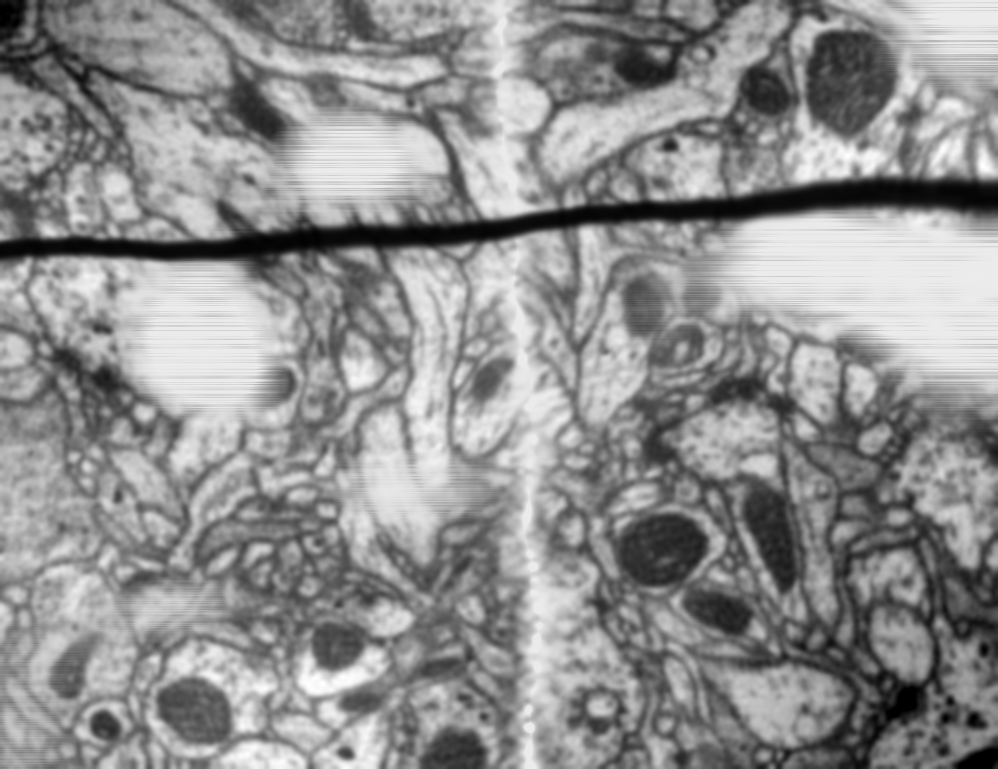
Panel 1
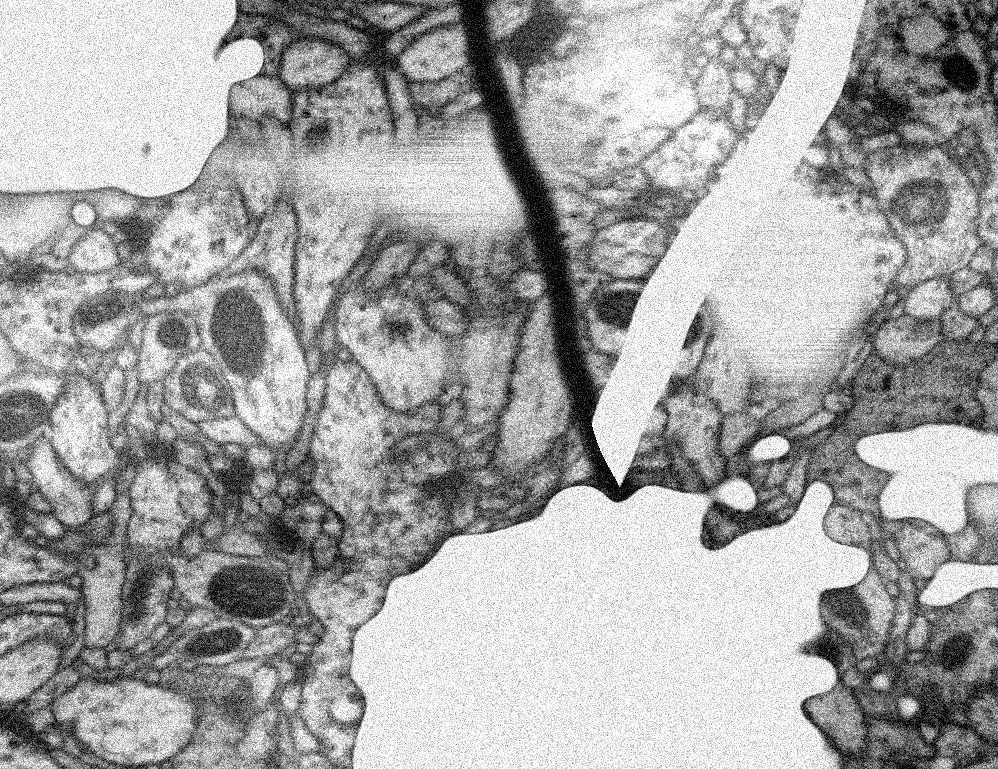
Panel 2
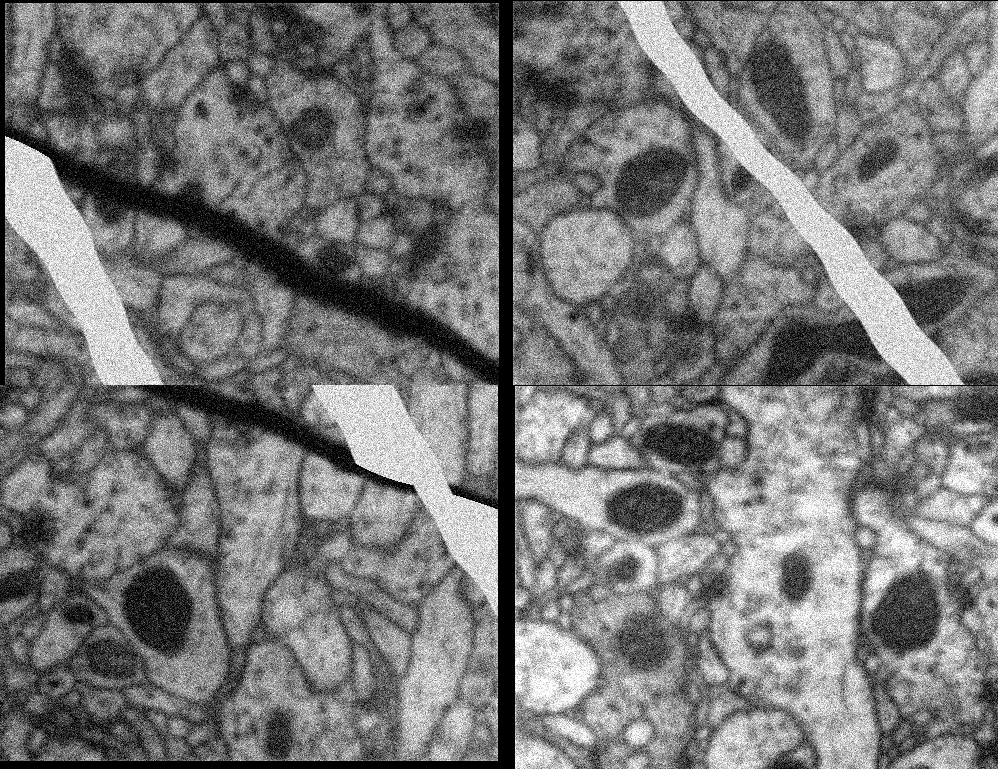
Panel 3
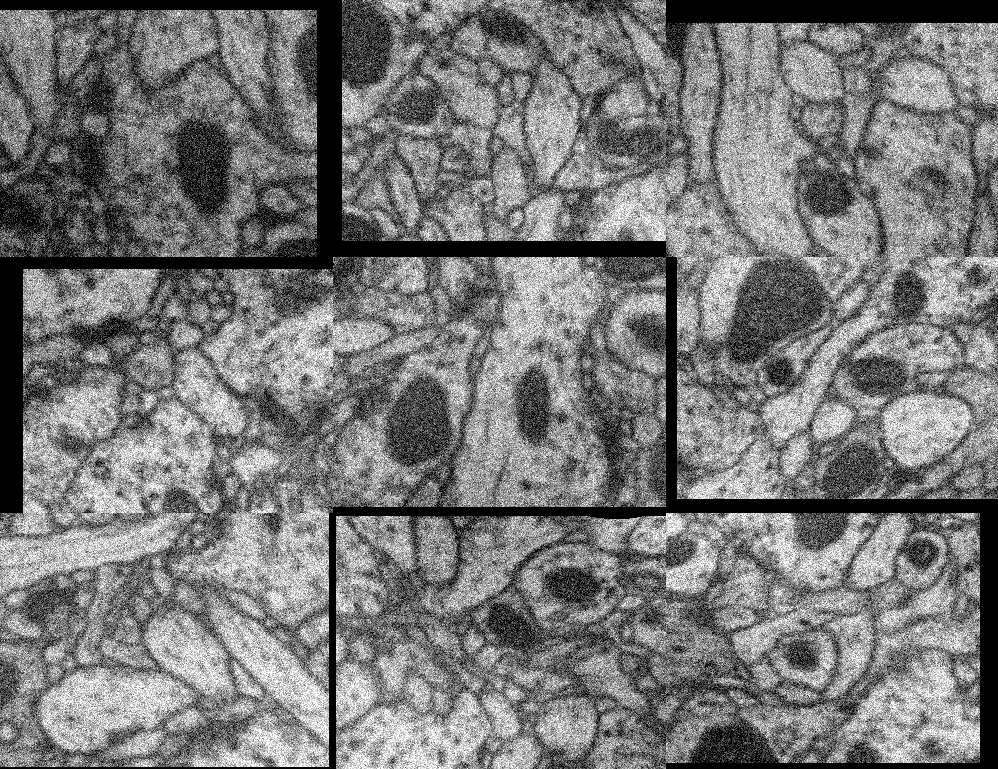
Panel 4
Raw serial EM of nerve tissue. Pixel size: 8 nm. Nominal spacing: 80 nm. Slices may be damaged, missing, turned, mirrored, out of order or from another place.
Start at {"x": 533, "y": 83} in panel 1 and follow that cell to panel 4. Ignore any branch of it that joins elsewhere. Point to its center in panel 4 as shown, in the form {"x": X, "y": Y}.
{"x": 923, "y": 86}

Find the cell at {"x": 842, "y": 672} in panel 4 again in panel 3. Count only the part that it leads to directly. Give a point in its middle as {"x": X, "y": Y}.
{"x": 177, "y": 299}

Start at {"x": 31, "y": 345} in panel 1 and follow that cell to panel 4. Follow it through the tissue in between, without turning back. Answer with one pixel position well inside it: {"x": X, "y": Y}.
{"x": 666, "y": 524}

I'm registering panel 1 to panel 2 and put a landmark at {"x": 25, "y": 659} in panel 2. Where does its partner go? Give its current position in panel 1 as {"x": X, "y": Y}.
{"x": 891, "y": 617}

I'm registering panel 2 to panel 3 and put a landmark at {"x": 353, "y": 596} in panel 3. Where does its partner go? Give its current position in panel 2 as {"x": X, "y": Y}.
{"x": 440, "y": 283}

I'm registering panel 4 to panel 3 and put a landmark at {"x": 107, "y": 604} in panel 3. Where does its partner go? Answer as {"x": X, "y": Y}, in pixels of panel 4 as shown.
{"x": 414, "y": 48}

